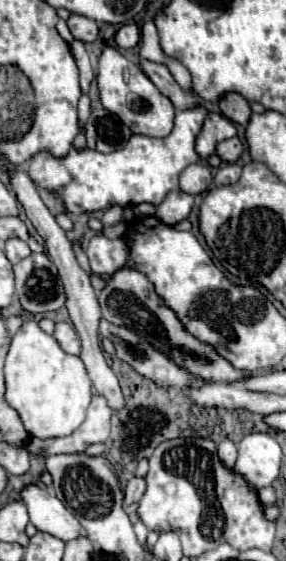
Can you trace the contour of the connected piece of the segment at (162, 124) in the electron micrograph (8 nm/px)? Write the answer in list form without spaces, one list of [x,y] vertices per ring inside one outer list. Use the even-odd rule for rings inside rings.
[[[107,46],[99,56],[97,86],[99,86],[99,98],[103,108],[119,116],[121,122],[125,122],[133,130],[133,134],[143,134],[153,138],[163,138],[171,134],[173,118],[175,118],[171,100],[157,90],[157,86],[145,76],[145,72],[137,62],[125,58],[113,46]]]

